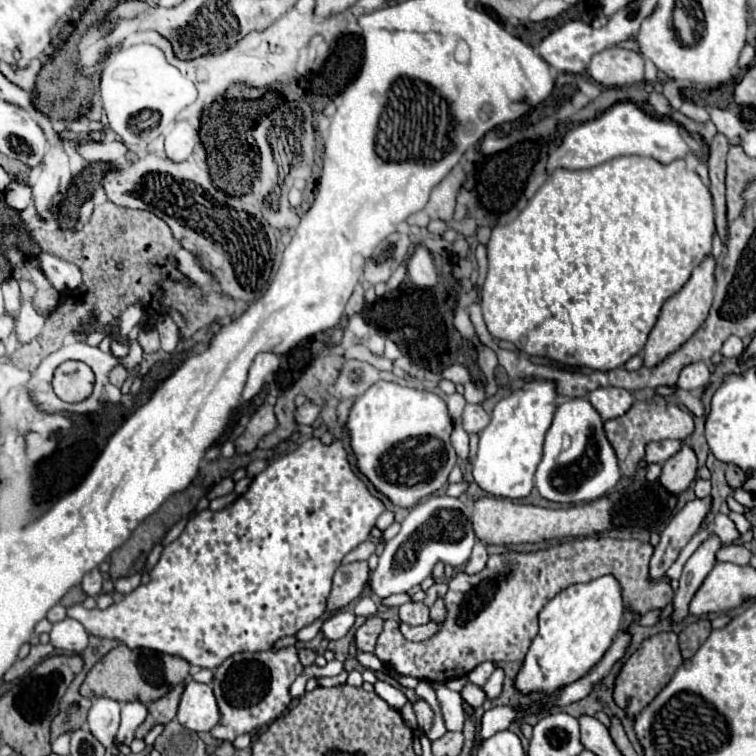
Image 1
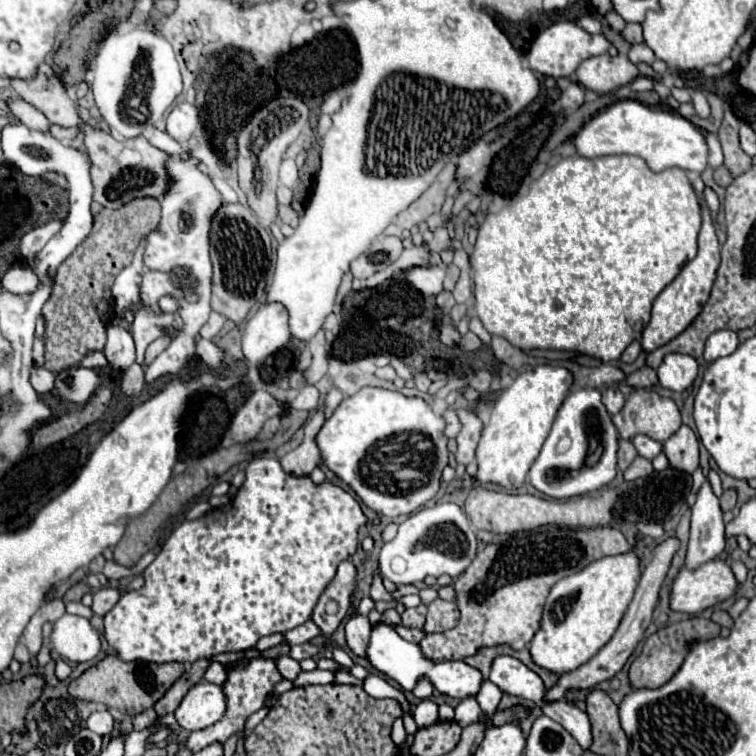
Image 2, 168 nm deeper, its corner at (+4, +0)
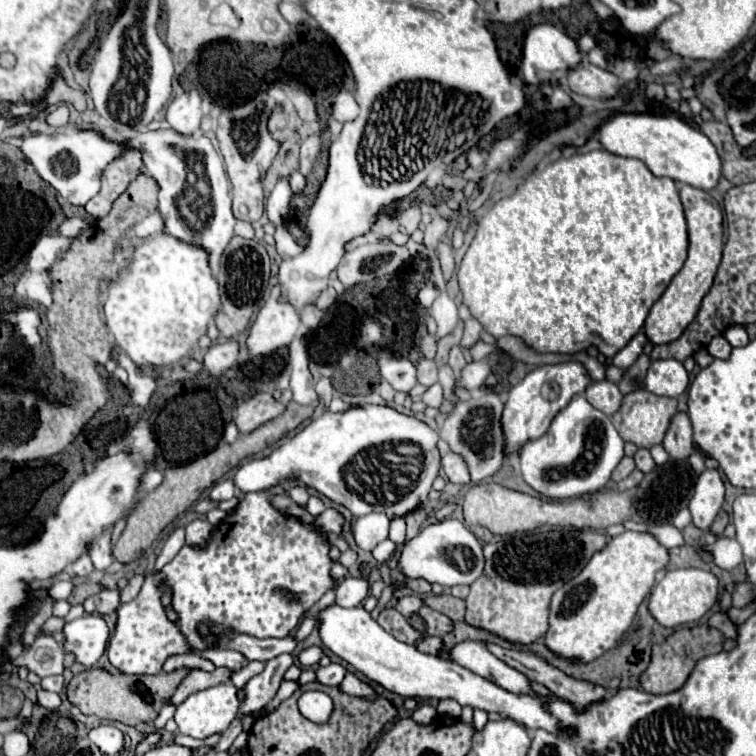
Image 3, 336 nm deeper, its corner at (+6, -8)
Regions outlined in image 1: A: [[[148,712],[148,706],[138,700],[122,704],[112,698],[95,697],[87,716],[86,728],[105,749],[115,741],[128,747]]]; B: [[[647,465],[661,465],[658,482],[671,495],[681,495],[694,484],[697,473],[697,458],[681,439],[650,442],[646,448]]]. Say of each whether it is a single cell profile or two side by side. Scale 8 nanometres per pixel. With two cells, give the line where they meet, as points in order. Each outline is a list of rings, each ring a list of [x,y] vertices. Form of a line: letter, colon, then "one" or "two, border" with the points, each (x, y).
A: two, border (122, 704), (120, 706), (120, 720), (115, 740)
B: two, border (683, 442), (676, 453), (660, 464)

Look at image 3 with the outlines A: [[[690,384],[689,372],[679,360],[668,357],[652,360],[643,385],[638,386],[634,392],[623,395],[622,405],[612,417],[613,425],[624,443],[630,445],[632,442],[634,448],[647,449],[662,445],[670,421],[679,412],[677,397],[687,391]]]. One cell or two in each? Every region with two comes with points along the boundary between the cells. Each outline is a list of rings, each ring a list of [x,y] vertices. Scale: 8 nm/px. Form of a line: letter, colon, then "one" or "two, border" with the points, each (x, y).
A: two, border (641, 387), (658, 395), (676, 398)

